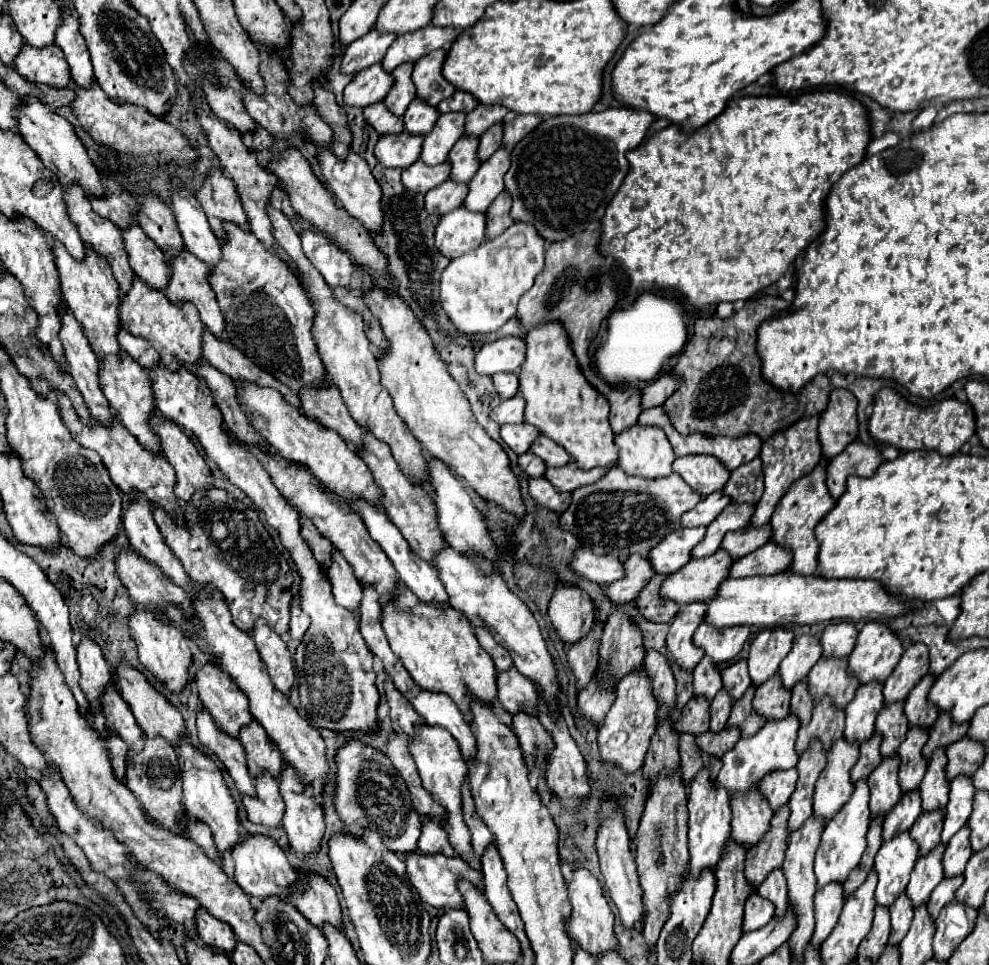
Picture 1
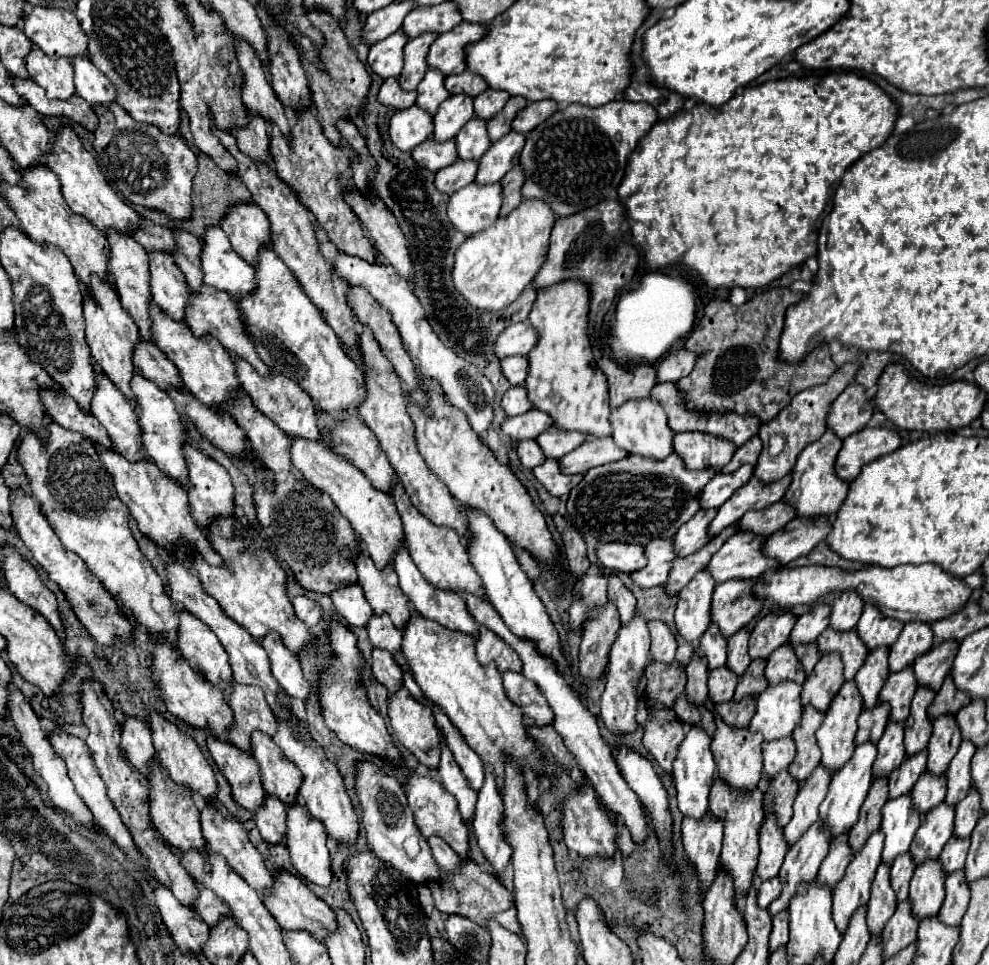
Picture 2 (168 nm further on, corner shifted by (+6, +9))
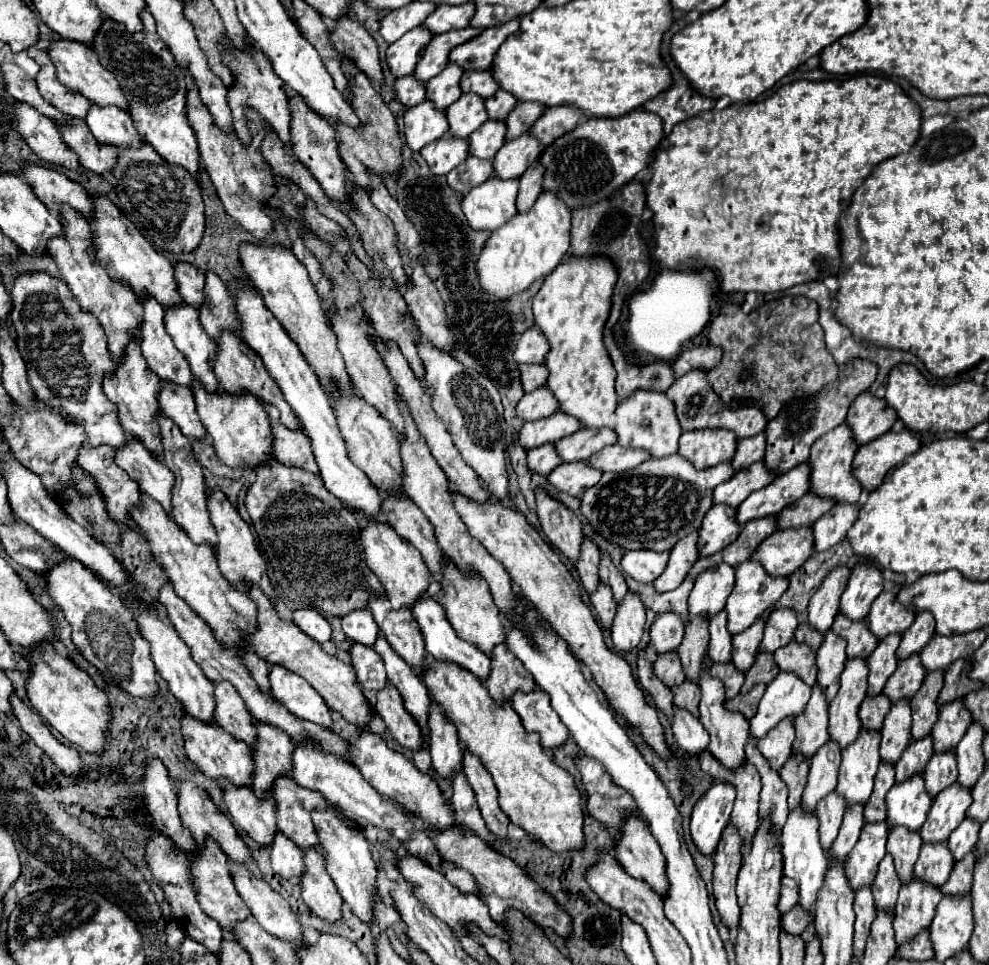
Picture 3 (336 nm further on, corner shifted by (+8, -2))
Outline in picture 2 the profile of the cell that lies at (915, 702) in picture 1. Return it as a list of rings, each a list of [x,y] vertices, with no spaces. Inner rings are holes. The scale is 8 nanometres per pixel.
[[[946,640],[938,646],[932,646],[926,654],[918,656],[918,660],[914,660],[914,672],[916,672],[918,684],[930,686],[932,690],[938,692],[946,674],[952,668],[958,646],[960,646],[958,640]]]

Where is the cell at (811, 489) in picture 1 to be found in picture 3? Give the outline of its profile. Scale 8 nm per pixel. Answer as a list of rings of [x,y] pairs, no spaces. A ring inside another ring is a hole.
[[[842,423],[834,431],[822,435],[814,445],[808,459],[810,465],[810,493],[820,495],[824,499],[832,499],[834,503],[858,503],[862,495],[860,483],[852,477],[852,459],[856,451],[856,443],[852,439],[850,429]]]

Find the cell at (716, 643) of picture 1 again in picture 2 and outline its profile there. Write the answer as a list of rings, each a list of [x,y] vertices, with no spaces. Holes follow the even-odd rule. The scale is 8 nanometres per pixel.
[[[726,580],[716,586],[712,598],[712,622],[720,626],[720,632],[730,638],[744,628],[762,608],[762,600],[756,598],[754,580]]]

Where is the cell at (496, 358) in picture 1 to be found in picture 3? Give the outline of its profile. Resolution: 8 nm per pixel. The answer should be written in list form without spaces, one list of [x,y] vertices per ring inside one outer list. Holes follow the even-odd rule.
[[[534,325],[520,337],[512,357],[516,359],[516,363],[544,363],[546,353],[548,353],[548,341],[542,335],[542,331]]]

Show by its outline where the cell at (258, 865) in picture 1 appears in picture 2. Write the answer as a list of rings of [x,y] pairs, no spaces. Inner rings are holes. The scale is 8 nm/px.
[[[278,872],[274,888],[270,892],[266,892],[264,896],[266,896],[264,898],[266,908],[276,918],[276,922],[280,924],[282,930],[300,930],[302,928],[308,934],[312,934],[316,940],[324,942],[326,936],[330,936],[338,928],[338,922],[334,918],[334,910],[326,902],[322,902],[316,894],[312,894],[308,890],[308,886],[290,872]]]

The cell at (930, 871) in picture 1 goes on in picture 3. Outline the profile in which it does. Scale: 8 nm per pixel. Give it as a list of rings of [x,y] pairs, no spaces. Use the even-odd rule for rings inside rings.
[[[958,783],[946,787],[932,803],[926,823],[920,829],[922,843],[944,843],[948,835],[964,821],[964,813],[972,803],[970,789]]]

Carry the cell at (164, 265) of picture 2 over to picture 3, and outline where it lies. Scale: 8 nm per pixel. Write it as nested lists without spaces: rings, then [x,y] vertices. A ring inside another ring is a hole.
[[[182,301],[180,305],[168,307],[164,315],[164,325],[172,337],[176,349],[186,355],[192,373],[208,391],[218,389],[218,379],[212,371],[212,359],[216,353],[216,343],[200,327],[198,309]]]

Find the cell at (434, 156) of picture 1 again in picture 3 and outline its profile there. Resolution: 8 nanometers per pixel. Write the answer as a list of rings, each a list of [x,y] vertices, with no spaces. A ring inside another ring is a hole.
[[[464,93],[456,103],[452,103],[446,111],[448,119],[448,133],[458,139],[466,139],[472,131],[476,131],[486,119],[484,99],[480,99],[474,93]]]

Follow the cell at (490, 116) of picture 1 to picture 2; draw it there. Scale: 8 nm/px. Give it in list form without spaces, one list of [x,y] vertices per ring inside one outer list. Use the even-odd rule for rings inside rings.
[[[488,88],[486,92],[482,92],[482,94],[478,94],[474,98],[474,112],[482,120],[490,120],[492,116],[496,116],[504,108],[504,104],[508,102],[508,98],[510,98],[508,92]]]

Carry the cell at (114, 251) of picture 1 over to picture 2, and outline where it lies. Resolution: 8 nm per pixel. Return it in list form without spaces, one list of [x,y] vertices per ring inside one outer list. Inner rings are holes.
[[[106,236],[110,242],[110,270],[112,270],[112,282],[116,286],[116,292],[122,300],[122,306],[126,308],[126,312],[130,314],[130,318],[136,322],[136,326],[140,328],[140,334],[146,342],[154,342],[150,336],[150,264],[148,264],[148,254],[146,250],[134,240],[126,240],[126,236]]]

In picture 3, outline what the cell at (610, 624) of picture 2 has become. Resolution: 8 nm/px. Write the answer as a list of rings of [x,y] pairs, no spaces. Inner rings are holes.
[[[600,583],[598,591],[590,595],[590,603],[592,603],[592,607],[594,607],[596,615],[598,615],[600,625],[606,627],[606,629],[610,629],[612,627],[612,619],[616,615],[616,603],[612,599],[610,587],[604,585],[604,583]]]

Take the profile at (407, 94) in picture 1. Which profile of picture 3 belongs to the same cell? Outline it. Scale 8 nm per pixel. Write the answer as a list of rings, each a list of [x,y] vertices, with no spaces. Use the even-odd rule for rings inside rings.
[[[466,27],[466,29],[434,35],[432,41],[428,43],[428,47],[424,47],[424,51],[420,53],[420,63],[416,63],[416,69],[412,75],[416,75],[416,79],[426,83],[428,79],[438,75],[448,65],[448,53],[452,47],[476,37],[478,33],[480,33],[480,29]]]

